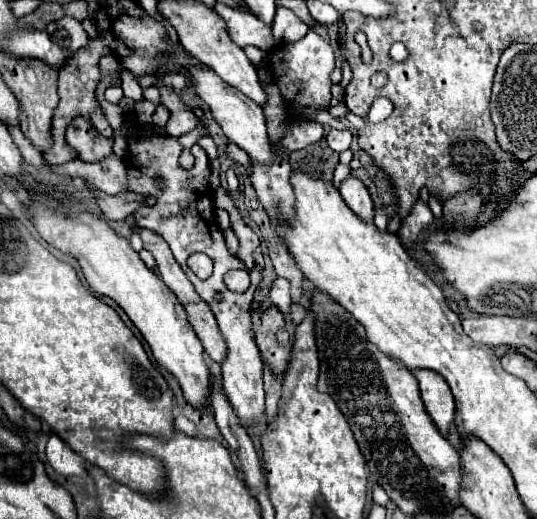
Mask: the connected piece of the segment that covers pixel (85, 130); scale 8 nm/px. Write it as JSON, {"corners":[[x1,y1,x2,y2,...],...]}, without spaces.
{"corners":[[76,117,66,127,66,143,78,151,78,157,82,161,98,163,98,161,106,159,108,155,112,155,114,139,94,133,82,117]]}

